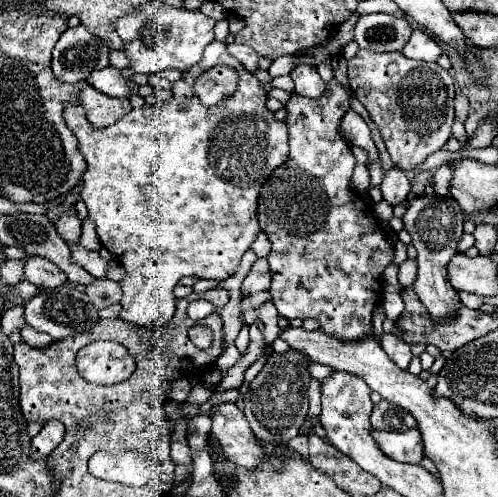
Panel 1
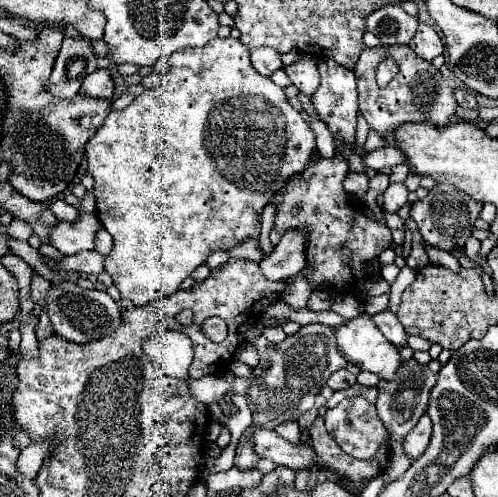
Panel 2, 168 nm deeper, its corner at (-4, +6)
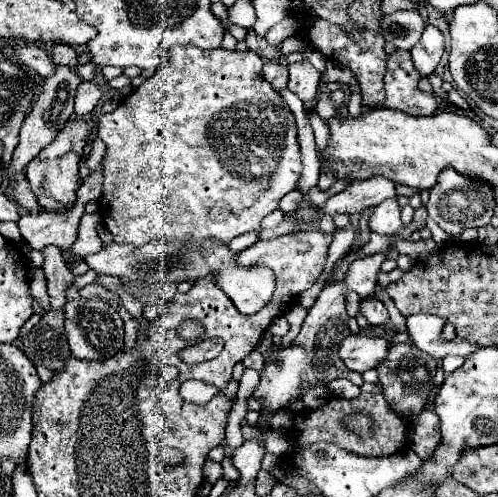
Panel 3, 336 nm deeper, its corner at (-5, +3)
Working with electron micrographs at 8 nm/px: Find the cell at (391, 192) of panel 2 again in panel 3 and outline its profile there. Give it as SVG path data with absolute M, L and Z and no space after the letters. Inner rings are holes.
M386 199L380 205L376 205L374 213L368 219L368 229L380 235L394 235L402 225L400 221L400 205L396 199Z

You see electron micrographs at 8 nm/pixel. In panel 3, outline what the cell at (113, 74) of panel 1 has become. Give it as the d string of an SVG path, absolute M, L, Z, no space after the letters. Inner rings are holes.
M82 81L76 89L76 97L74 97L74 111L78 117L88 115L100 101L102 91L98 89L98 85L94 85L92 81Z

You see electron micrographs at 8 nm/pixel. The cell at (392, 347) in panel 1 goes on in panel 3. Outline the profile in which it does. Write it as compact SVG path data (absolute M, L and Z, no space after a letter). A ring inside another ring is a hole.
M376 297L362 299L360 301L360 311L372 325L384 325L384 321L388 321L388 311L382 305L382 301L376 299Z

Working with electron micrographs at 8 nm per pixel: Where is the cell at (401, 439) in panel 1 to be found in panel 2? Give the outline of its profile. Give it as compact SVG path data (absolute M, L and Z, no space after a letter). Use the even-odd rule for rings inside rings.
M423 414L421 420L417 422L417 426L403 438L405 454L411 460L417 460L425 452L429 438L431 438L431 418L427 414Z

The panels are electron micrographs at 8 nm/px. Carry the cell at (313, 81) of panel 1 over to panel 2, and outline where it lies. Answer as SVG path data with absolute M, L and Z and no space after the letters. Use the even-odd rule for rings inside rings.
M303 56L301 60L297 60L291 66L285 66L285 72L289 76L289 80L299 88L299 92L311 96L317 86L319 86L319 70L317 70L317 62Z

